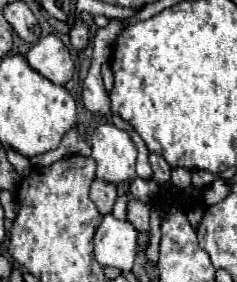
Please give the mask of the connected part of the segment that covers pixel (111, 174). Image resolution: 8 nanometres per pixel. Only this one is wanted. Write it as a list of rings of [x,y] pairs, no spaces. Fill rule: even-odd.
[[[102,123],[92,133],[92,159],[96,161],[96,177],[110,181],[110,183],[126,183],[136,177],[136,155],[138,149],[130,135],[112,123]]]

